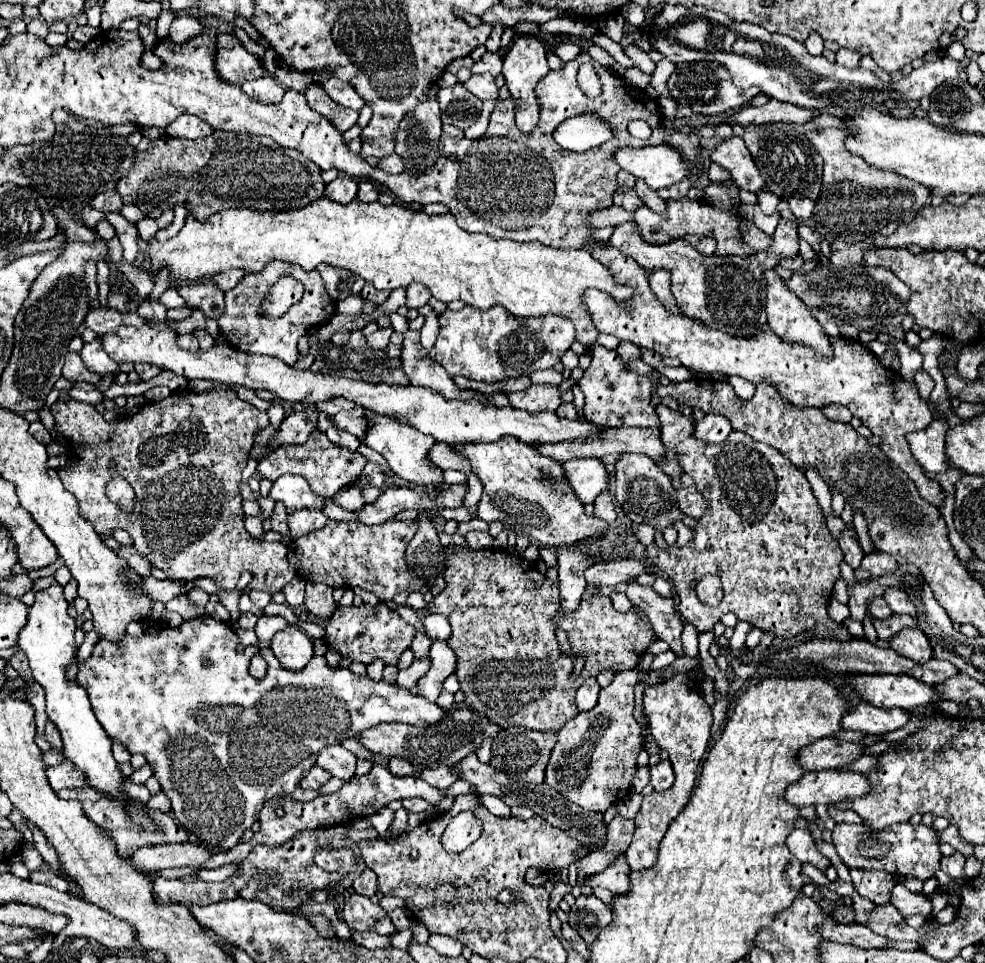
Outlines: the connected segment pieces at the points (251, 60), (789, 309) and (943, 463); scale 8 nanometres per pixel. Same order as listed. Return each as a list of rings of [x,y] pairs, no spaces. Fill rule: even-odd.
[[[234,34],[218,36],[216,70],[224,80],[234,82],[234,84],[256,80],[266,74],[266,68],[260,62],[260,56],[248,52]]]
[[[766,270],[764,272],[766,284],[768,284],[768,294],[766,294],[766,312],[768,312],[768,324],[770,328],[788,342],[804,342],[808,346],[812,346],[816,352],[826,354],[830,352],[830,344],[828,344],[828,336],[824,332],[824,328],[820,326],[820,322],[808,312],[806,304],[788,290],[788,286],[784,284],[784,280],[774,272],[774,270]]]
[[[938,418],[928,428],[908,434],[908,444],[910,444],[914,458],[930,474],[938,474],[938,472],[948,470],[946,432],[948,432],[946,420]]]

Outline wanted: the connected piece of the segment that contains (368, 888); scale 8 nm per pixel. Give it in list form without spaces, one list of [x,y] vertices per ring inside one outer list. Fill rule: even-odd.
[[[366,868],[366,870],[354,880],[352,888],[354,888],[354,892],[360,892],[360,894],[372,898],[372,896],[376,894],[376,890],[378,890],[376,882],[378,882],[378,876],[376,876],[370,868]]]

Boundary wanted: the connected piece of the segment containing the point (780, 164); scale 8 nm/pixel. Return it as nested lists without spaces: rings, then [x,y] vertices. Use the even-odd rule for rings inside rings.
[[[764,124],[746,128],[742,138],[770,192],[784,200],[792,196],[808,196],[810,200],[818,198],[822,184],[822,160],[804,134],[796,132],[790,124]]]

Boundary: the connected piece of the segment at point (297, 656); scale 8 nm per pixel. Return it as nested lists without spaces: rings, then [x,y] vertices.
[[[288,626],[286,630],[276,632],[270,642],[270,648],[280,660],[280,664],[288,670],[304,668],[314,654],[310,636],[296,626]]]

